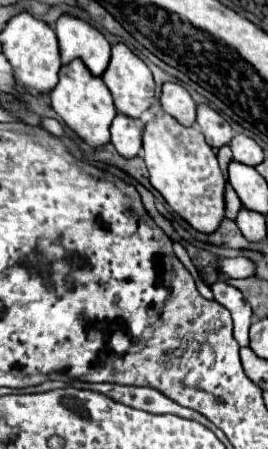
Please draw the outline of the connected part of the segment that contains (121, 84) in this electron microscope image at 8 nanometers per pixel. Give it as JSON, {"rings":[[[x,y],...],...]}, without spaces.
{"rings":[[[123,43],[111,47],[111,63],[101,79],[113,95],[117,113],[139,119],[139,115],[151,107],[155,95],[153,75]]]}

